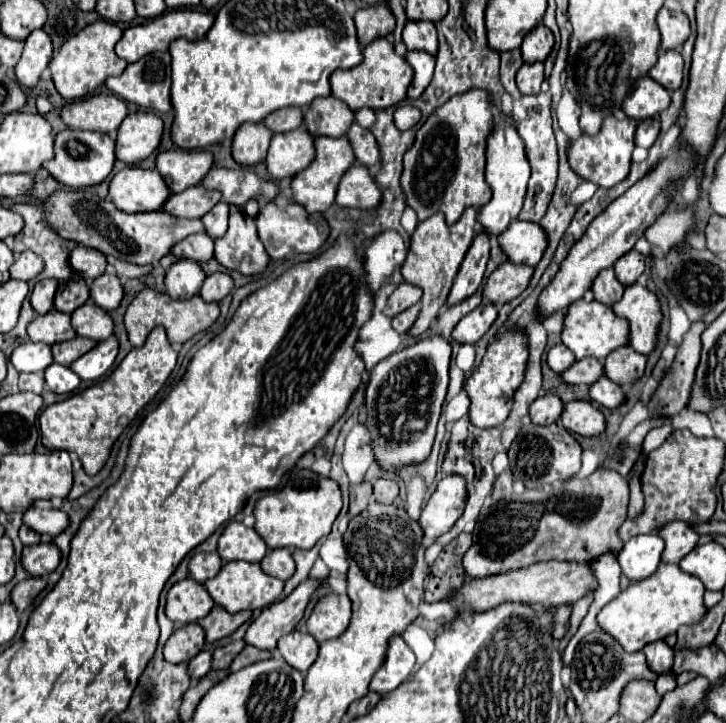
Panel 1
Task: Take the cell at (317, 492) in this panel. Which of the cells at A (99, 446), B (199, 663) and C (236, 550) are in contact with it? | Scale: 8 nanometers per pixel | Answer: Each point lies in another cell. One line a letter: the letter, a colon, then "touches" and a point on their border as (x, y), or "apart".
A: apart
B: apart
C: touches (261, 537)

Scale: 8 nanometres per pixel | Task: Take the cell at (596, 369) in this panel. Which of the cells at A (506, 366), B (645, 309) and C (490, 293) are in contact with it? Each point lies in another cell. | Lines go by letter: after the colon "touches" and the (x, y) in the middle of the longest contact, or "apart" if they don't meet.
A: apart
B: apart
C: apart

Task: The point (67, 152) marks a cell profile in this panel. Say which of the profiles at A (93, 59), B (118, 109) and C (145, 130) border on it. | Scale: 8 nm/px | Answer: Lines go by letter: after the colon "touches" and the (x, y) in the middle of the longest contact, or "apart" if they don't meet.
A: apart
B: touches (91, 130)
C: touches (115, 147)

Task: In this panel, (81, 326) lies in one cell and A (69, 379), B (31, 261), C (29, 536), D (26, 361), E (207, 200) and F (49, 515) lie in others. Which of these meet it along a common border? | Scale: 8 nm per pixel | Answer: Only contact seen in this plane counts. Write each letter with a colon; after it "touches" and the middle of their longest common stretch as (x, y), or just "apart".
A: apart
B: apart
C: apart
D: apart
E: apart
F: apart

